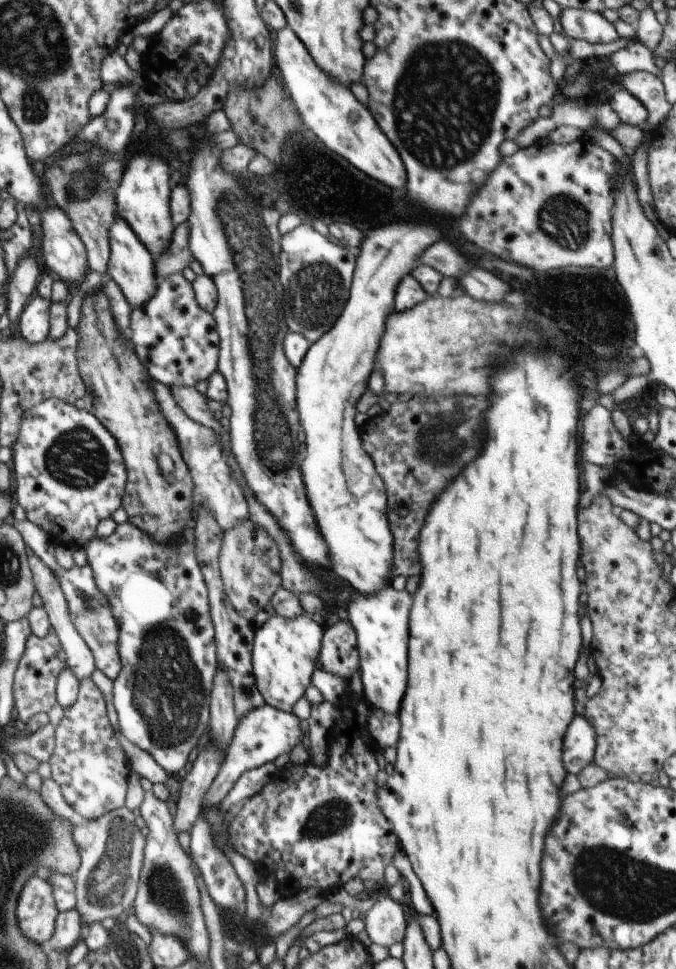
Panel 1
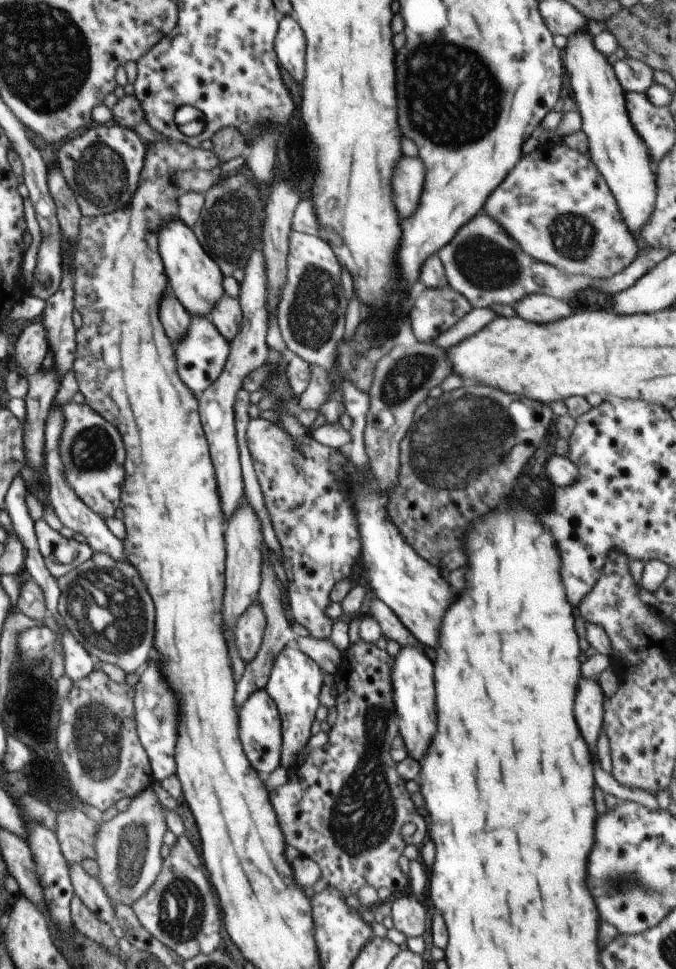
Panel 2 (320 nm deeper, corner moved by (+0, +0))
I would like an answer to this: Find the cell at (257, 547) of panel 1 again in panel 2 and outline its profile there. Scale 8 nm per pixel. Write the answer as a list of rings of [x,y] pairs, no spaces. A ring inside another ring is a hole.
[[[260,602],[250,605],[239,617],[234,642],[242,660],[248,664],[257,655],[265,631],[265,614]]]

